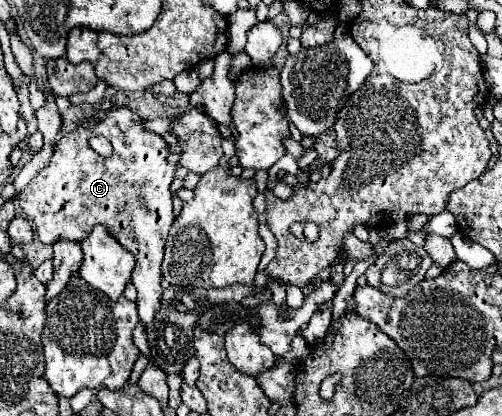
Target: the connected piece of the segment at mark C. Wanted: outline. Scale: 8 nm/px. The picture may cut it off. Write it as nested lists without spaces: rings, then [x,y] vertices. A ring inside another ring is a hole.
[[[113,107],[93,129],[77,127],[61,137],[53,147],[47,167],[43,167],[19,193],[19,205],[25,217],[33,221],[39,239],[47,245],[57,237],[83,241],[97,223],[103,223],[115,233],[117,241],[137,257],[131,283],[137,287],[139,323],[143,327],[151,325],[155,313],[159,313],[159,297],[163,293],[163,247],[175,219],[171,205],[173,195],[169,191],[175,167],[167,163],[169,153],[163,137],[145,131],[141,119],[133,111]],[[93,135],[109,139],[113,145],[109,157],[101,157],[89,147],[89,137]]]

